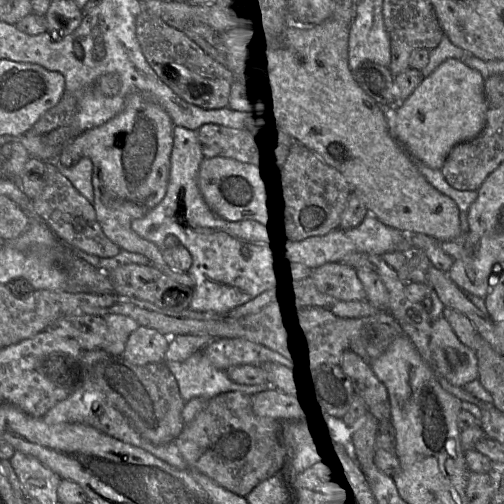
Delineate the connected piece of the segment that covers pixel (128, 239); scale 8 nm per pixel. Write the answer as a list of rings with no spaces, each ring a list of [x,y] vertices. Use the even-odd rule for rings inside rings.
[[[132,94],[117,116],[76,136],[63,146],[61,152],[78,154],[92,161],[93,207],[105,236],[120,250],[147,257],[151,265],[161,271],[168,267],[162,250],[135,233],[131,223],[149,213],[165,197],[174,127],[170,115],[157,102],[141,94]]]

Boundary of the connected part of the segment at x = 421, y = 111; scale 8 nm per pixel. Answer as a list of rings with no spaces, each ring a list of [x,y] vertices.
[[[447,59],[425,77],[413,93],[396,105],[394,137],[413,158],[440,169],[451,149],[477,137],[486,125],[485,79],[463,60]]]

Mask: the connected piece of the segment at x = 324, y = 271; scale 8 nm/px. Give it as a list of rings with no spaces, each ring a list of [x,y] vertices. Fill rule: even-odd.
[[[328,262],[312,271],[316,288],[339,300],[366,299],[366,293],[354,267],[344,262]]]

